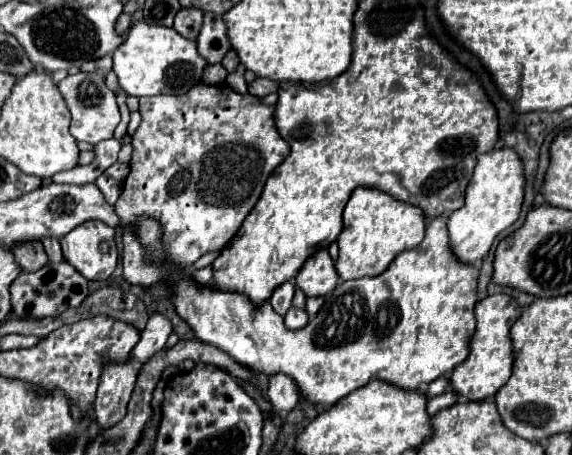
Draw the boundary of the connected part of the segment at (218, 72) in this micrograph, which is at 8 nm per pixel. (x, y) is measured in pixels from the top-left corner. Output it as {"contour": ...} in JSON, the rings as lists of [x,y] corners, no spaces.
{"contour":[[[221,63],[209,64],[207,70],[205,70],[205,78],[203,78],[203,82],[207,82],[207,84],[211,85],[223,84],[227,75],[228,72]]]}

